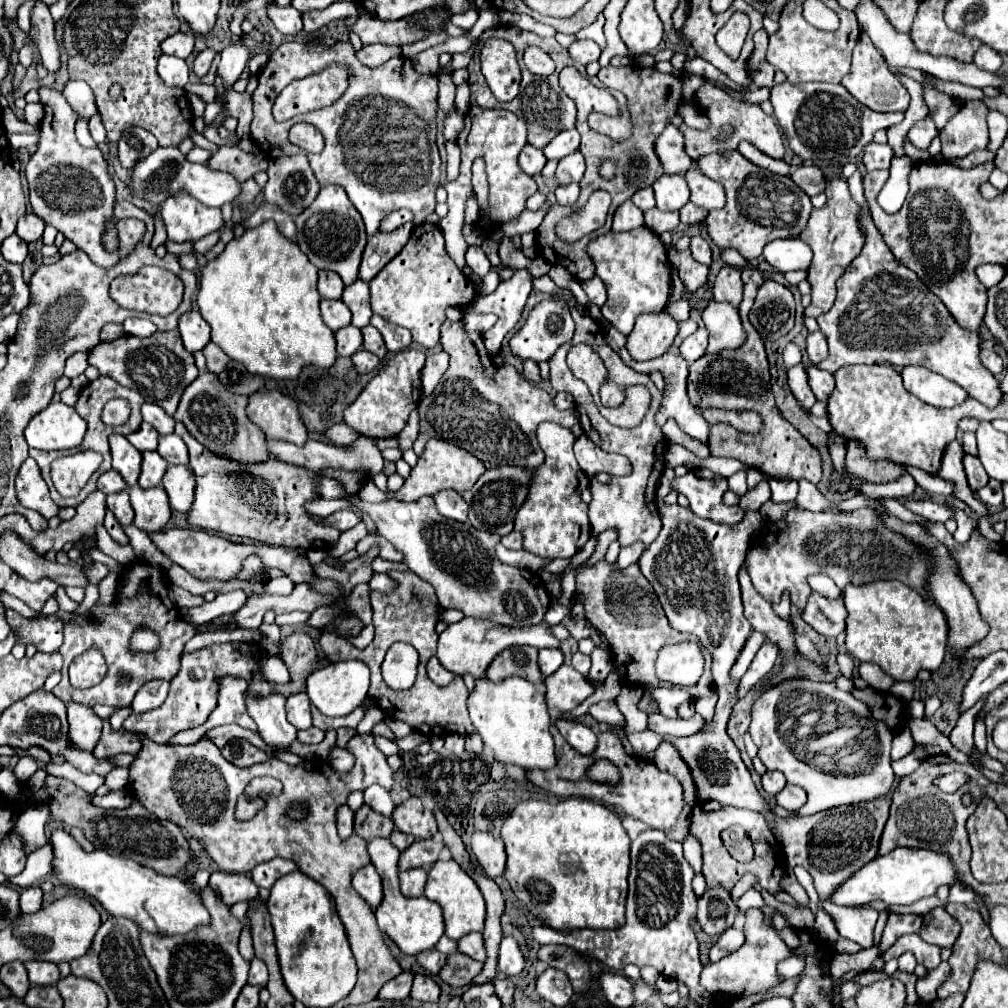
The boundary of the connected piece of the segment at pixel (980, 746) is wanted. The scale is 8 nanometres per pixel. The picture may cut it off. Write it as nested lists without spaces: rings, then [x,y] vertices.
[[[983,718],[975,720],[974,724],[974,744],[980,752],[986,752],[987,736]]]

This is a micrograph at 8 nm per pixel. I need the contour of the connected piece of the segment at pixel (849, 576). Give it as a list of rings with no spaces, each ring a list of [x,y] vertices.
[[[793,506],[785,518],[765,522],[763,530],[749,544],[743,564],[753,586],[765,600],[778,603],[782,593],[789,590],[791,604],[799,610],[805,608],[811,592],[807,576],[817,572],[833,578],[841,590],[847,584],[899,580],[917,590],[925,600],[933,602],[933,596],[927,590],[929,576],[935,572],[933,556],[905,534],[891,530],[873,508],[853,512],[809,512]]]

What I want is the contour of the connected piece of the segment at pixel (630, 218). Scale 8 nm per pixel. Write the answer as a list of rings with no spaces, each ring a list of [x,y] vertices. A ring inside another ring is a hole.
[[[631,200],[623,202],[613,216],[613,232],[629,232],[639,226],[643,226],[643,212]]]

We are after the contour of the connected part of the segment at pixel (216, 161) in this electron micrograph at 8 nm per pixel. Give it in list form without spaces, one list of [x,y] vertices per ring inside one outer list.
[[[221,146],[211,158],[209,158],[209,168],[221,172],[229,172],[237,182],[245,182],[253,178],[255,172],[261,172],[267,168],[267,156],[259,154],[247,154],[239,150],[237,146]]]

